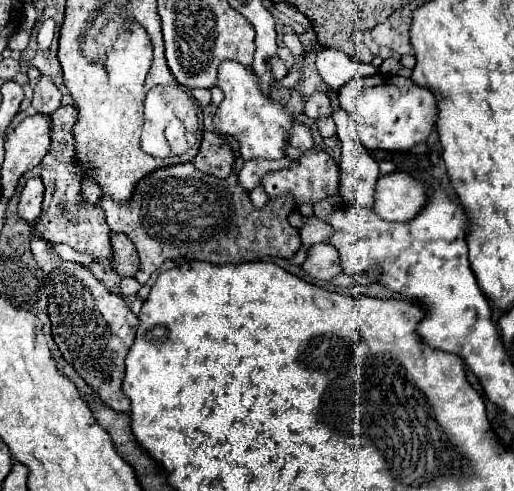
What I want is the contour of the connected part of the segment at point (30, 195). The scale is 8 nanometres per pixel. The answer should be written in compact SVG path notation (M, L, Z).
M32 177L26 181L26 187L20 195L20 215L28 221L28 225L34 225L42 211L42 199L44 199L44 183L40 177Z

